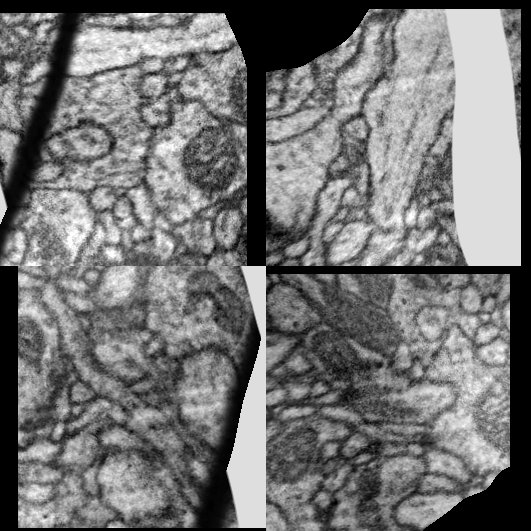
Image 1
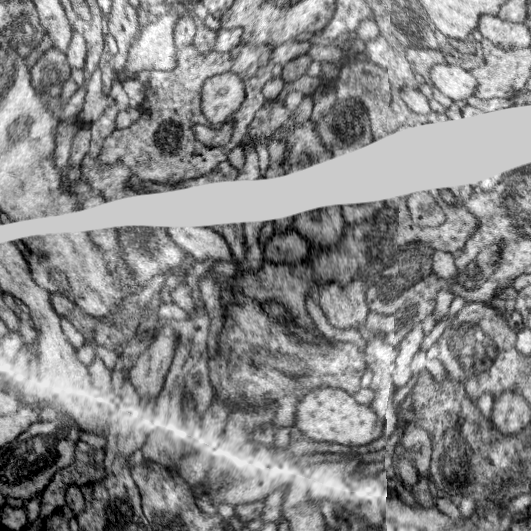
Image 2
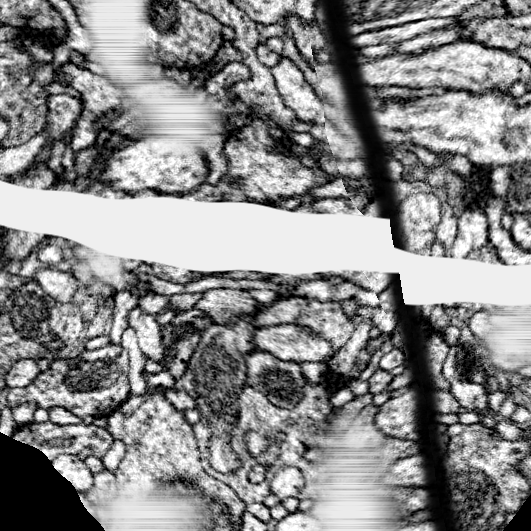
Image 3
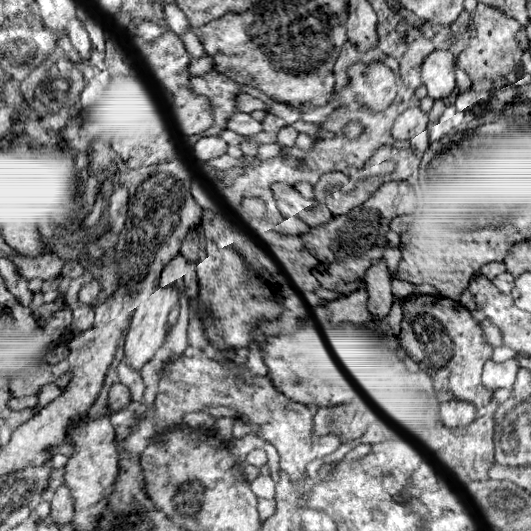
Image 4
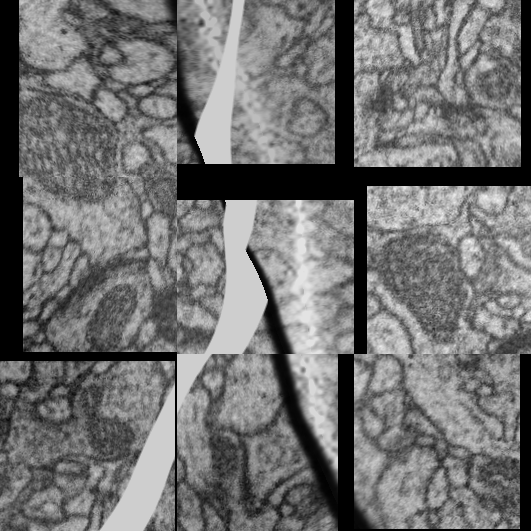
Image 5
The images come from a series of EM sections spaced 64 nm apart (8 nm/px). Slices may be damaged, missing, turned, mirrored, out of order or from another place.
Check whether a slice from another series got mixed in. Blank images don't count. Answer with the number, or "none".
none

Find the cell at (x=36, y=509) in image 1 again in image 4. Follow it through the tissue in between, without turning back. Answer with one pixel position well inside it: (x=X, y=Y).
(x=352, y=490)

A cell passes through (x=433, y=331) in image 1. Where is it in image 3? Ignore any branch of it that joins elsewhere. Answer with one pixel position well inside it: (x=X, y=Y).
(x=256, y=443)

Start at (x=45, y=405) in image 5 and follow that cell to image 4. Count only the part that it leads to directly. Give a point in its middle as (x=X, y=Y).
(x=456, y=414)

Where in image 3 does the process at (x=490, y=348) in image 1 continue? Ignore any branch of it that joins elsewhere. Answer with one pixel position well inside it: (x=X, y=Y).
(x=252, y=526)

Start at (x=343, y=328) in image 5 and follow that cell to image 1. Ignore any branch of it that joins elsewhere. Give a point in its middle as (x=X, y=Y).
(x=426, y=217)

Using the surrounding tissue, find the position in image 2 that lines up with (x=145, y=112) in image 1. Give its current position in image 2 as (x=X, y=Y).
(x=224, y=47)

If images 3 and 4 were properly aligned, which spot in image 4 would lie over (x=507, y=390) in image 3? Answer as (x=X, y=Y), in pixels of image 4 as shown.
(x=125, y=8)

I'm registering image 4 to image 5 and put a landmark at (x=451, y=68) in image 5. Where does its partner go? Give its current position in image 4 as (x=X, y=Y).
(x=98, y=67)

